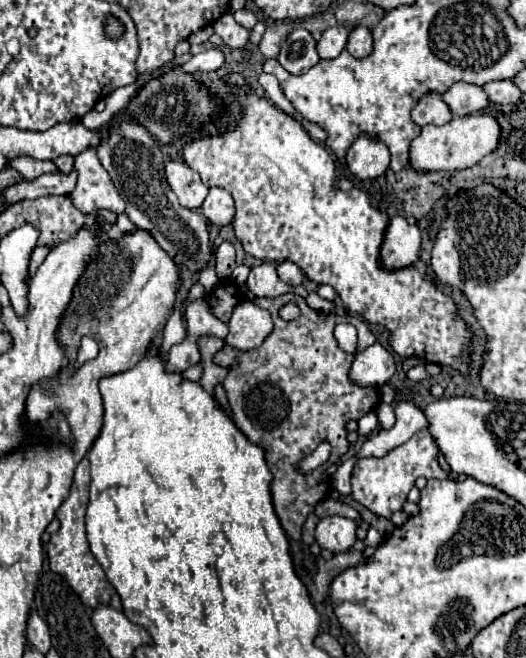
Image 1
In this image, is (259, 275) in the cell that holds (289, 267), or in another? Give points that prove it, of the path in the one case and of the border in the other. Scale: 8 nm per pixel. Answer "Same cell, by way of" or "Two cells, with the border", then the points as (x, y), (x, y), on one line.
Two cells, with the border (276, 264), (276, 272), (278, 273), (278, 278), (280, 278), (282, 282), (285, 282), (286, 284), (289, 284), (292, 287), (302, 285)

